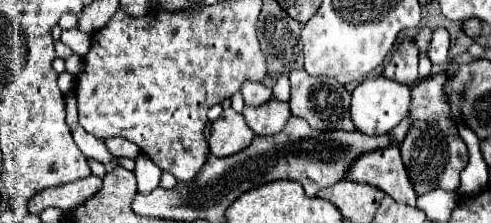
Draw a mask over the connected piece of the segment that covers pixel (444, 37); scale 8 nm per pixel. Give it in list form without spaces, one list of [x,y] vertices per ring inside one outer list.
[[[446,28],[434,30],[428,58],[430,58],[432,62],[436,62],[436,64],[448,62],[448,50],[450,50],[450,34],[448,34],[448,30],[446,30]]]

